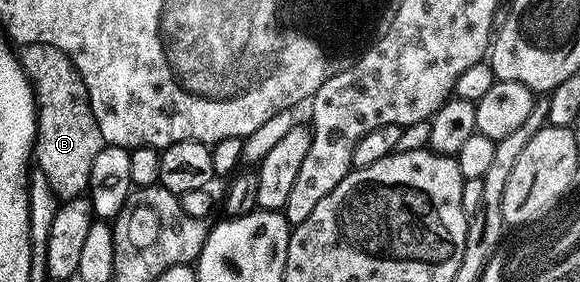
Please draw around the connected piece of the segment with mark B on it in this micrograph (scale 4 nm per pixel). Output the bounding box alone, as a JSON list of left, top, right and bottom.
[23,44,105,200]

